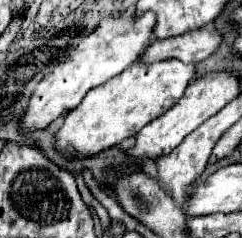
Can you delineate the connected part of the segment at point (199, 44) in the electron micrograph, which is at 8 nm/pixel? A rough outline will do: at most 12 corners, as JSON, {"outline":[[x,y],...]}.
{"outline":[[213,25],[153,41],[141,59],[175,57],[199,63],[211,57],[223,35]]}

